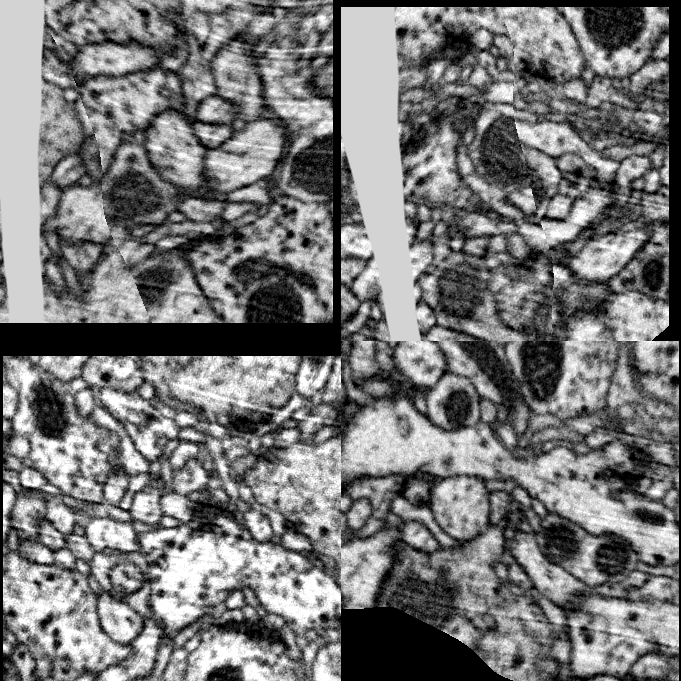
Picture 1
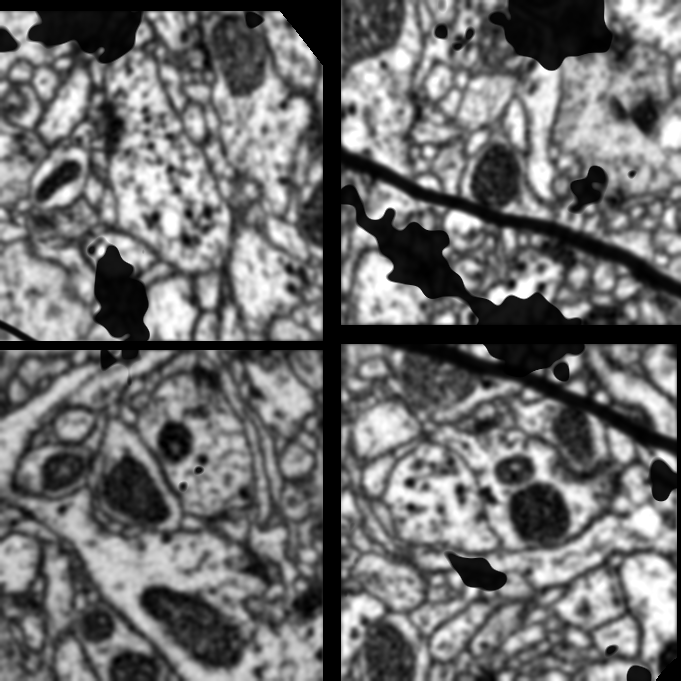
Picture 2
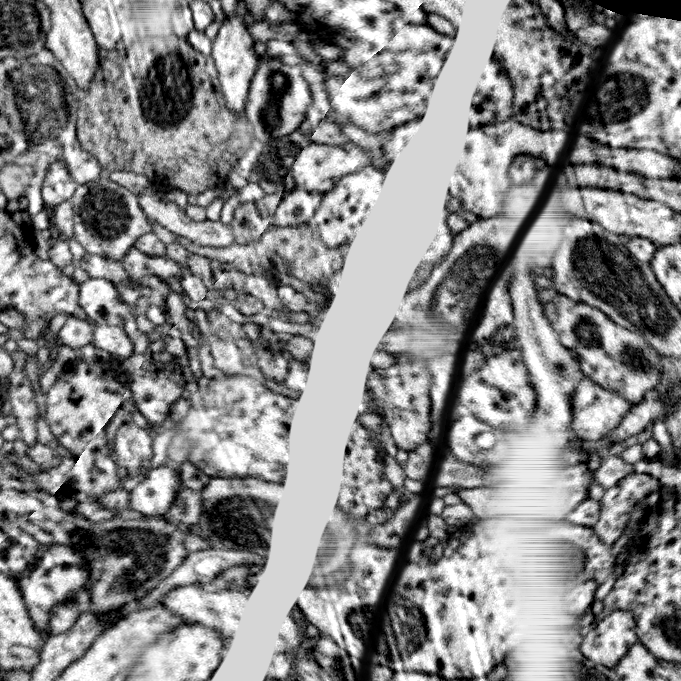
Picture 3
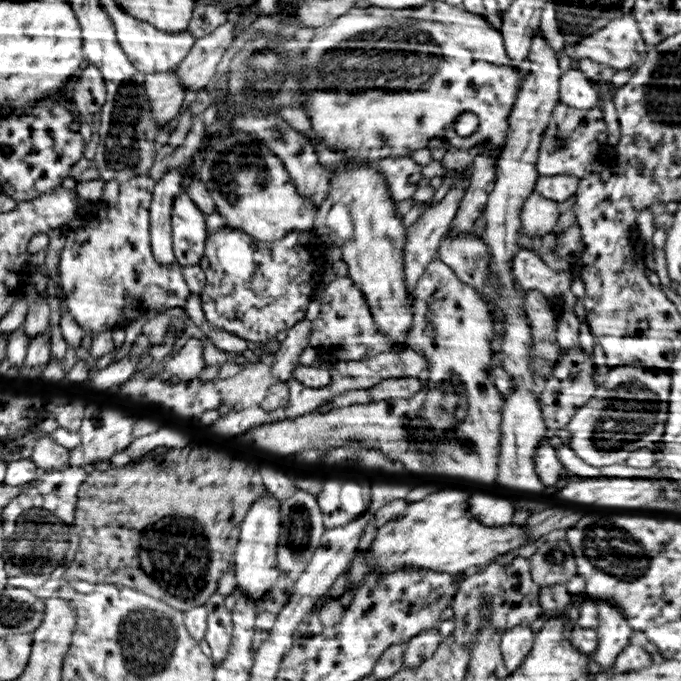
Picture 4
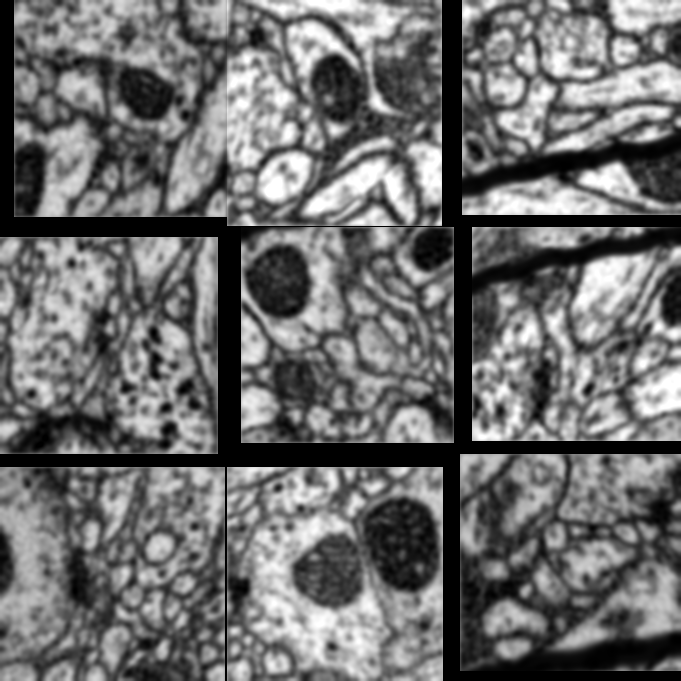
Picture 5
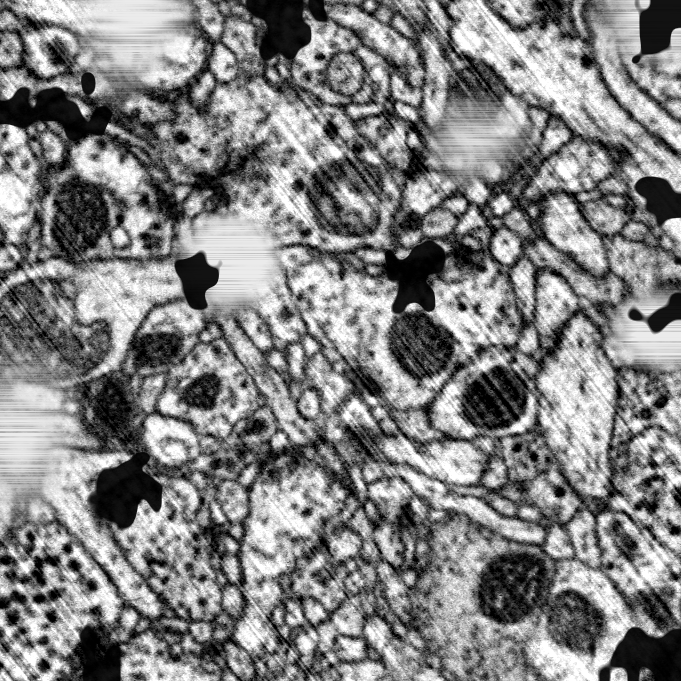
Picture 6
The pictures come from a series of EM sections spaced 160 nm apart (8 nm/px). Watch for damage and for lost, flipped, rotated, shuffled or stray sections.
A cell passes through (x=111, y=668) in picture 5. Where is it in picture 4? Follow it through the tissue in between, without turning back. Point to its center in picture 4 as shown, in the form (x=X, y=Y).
(x=48, y=455)

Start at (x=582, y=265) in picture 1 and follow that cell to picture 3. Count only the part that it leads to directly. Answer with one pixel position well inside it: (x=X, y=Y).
(x=606, y=643)

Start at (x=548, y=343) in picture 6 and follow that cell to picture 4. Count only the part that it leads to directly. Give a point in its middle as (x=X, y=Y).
(x=493, y=511)

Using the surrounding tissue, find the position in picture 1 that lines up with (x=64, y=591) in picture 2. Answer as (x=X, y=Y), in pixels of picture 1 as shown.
(x=513, y=531)

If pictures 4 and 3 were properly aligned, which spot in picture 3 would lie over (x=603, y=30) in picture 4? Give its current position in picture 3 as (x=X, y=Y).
(x=591, y=672)

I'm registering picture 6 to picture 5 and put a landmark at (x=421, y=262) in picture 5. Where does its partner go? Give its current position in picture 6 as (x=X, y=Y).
(x=296, y=327)

